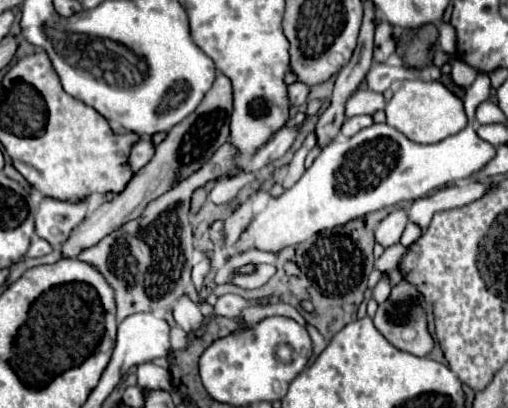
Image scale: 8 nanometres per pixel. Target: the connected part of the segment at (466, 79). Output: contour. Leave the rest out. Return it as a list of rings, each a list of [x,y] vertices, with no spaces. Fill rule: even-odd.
[[[455,59],[451,67],[453,67],[453,69],[451,69],[451,77],[453,77],[455,85],[459,85],[459,87],[463,87],[463,89],[471,87],[471,83],[473,83],[475,77],[477,77],[477,71],[475,71],[473,67],[467,67],[467,63],[463,63],[461,59]]]

